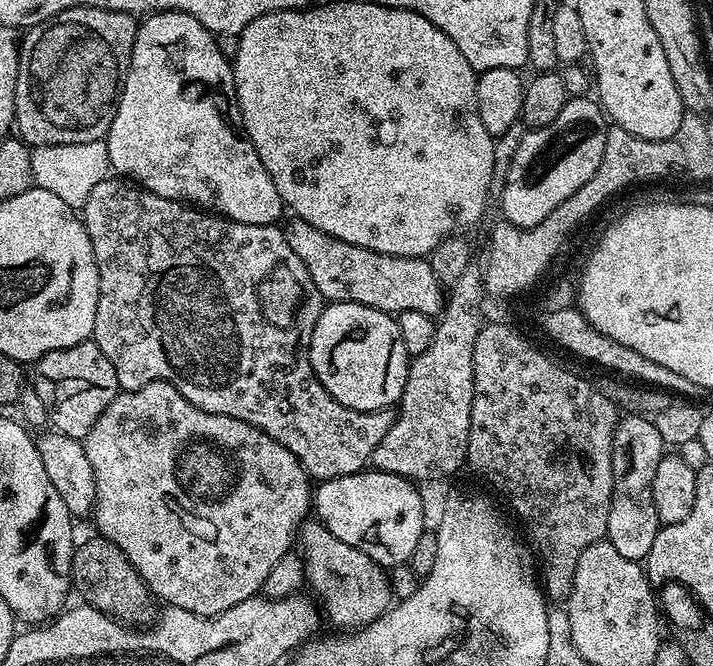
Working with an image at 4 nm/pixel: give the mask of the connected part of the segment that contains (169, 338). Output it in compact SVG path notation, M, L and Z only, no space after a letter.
M107 178L94 186L82 207L82 219L86 226L86 234L90 234L100 279L98 310L94 314L92 340L102 350L102 354L110 358L110 366L114 366L114 374L123 391L133 392L155 380L172 384L182 394L182 398L186 398L194 406L210 414L238 418L270 434L270 438L286 446L286 450L290 450L290 454L294 454L298 463L308 471L309 477L317 481L354 474L371 461L372 451L378 446L378 442L382 442L382 438L386 438L386 434L394 427L393 413L386 408L377 412L350 410L350 406L342 406L342 402L334 399L326 390L326 386L318 382L314 366L310 362L308 347L314 334L314 326L320 317L320 309L325 307L326 301L320 295L318 286L314 286L306 266L302 266L302 258L298 258L298 254L290 250L290 242L286 242L283 227L276 224L250 226L246 222L227 220L225 216L189 206L179 200L162 198L143 186L125 182L120 178Z

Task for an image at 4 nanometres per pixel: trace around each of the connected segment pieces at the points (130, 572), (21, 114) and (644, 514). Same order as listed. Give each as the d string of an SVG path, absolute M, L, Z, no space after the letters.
M99 534L93 537L93 540L88 540L85 544L77 543L72 554L71 587L80 591L79 599L99 612L132 626L146 626L155 621L158 608L155 608L157 605L152 591L148 589L138 570L134 570L130 558L126 558L126 554L122 554L122 550L114 546L114 542Z
M71 8L27 29L20 40L20 65L14 94L14 128L20 139L33 149L47 144L104 140L114 122L116 101L120 99L120 85L124 83L130 66L137 27L137 17L129 12Z
M625 415L617 423L612 439L612 469L614 486L610 514L606 518L606 539L622 558L647 561L650 546L662 527L654 510L652 487L658 462L666 455L666 445L662 434L658 434L655 423L647 415Z

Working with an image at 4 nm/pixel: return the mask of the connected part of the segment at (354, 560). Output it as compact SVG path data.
M312 518L300 525L298 548L302 553L302 567L307 587L308 584L312 587L310 589L311 595L318 601L323 615L328 615L329 622L336 627L333 629L355 630L364 628L392 607L394 603L392 581L385 568L378 562L374 562L374 558L362 554L362 550L354 550L354 546L342 542L342 538L334 538L334 534L330 534L330 530L326 530L326 526L321 524L319 520Z

